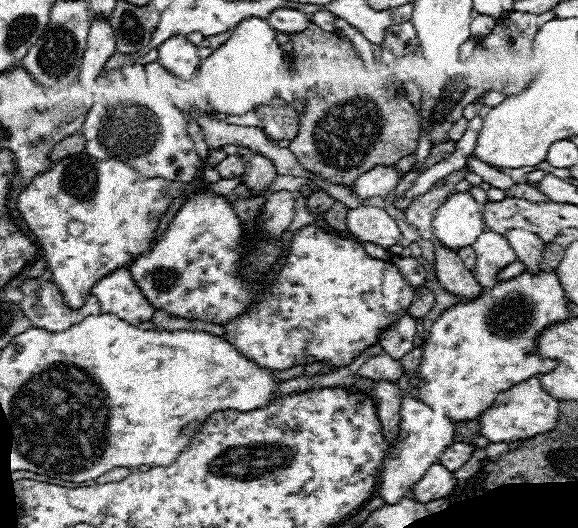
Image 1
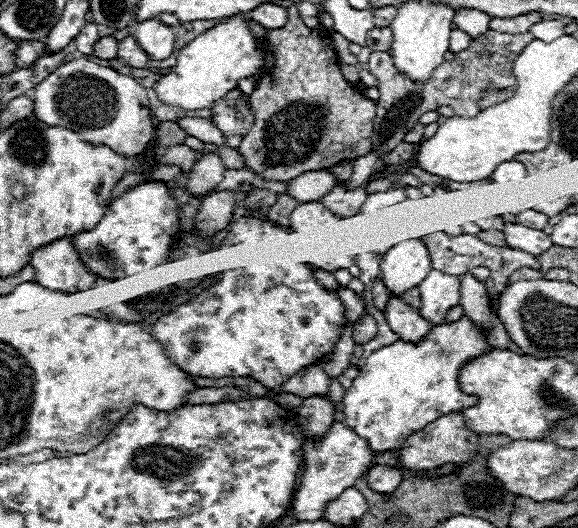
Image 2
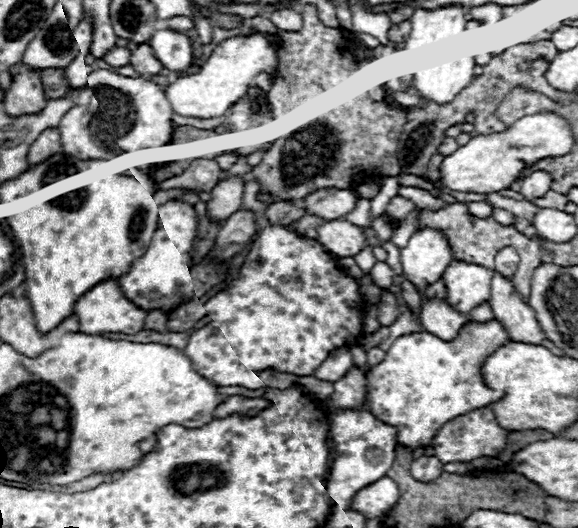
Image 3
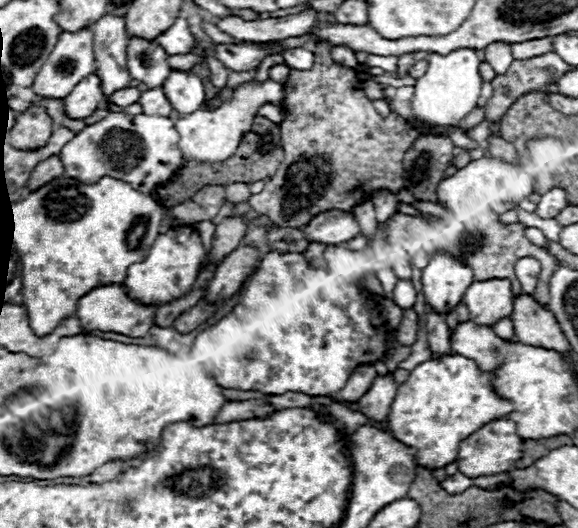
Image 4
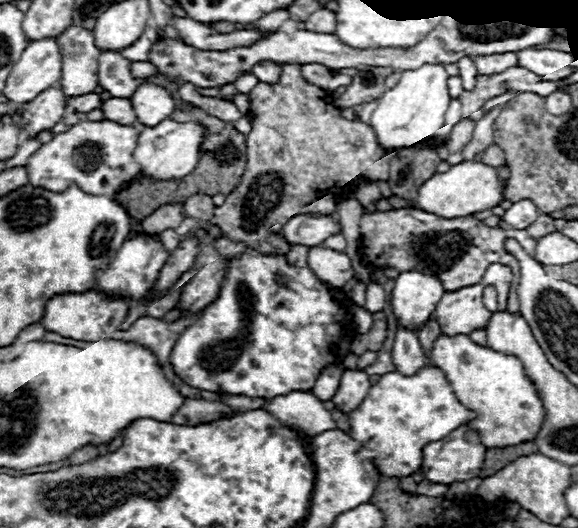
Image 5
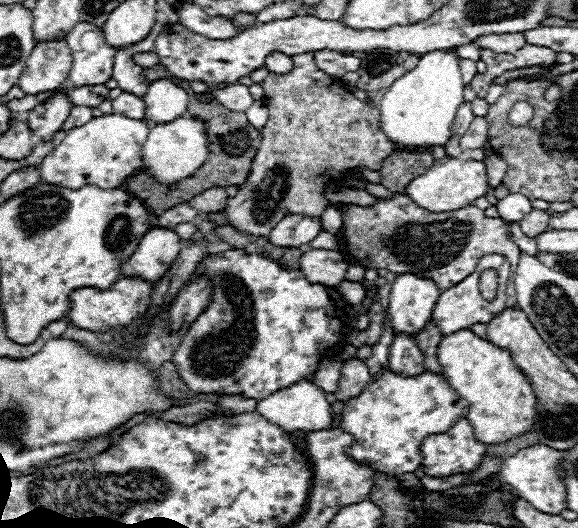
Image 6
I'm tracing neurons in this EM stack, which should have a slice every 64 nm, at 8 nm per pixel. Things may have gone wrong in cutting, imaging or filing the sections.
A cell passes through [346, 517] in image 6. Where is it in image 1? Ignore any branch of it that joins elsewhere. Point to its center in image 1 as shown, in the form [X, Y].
[438, 483]

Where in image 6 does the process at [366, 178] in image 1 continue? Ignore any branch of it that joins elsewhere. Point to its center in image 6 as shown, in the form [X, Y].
[293, 231]

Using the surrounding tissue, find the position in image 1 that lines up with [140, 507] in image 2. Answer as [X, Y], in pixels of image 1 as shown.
[224, 511]

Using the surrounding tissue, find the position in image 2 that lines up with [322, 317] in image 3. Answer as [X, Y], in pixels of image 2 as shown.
[296, 332]

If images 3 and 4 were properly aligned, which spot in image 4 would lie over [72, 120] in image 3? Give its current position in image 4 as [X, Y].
[76, 143]

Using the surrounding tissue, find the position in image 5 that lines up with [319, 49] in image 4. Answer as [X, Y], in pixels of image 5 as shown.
[288, 60]

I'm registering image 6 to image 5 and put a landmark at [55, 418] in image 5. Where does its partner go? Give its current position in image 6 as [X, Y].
[57, 424]

